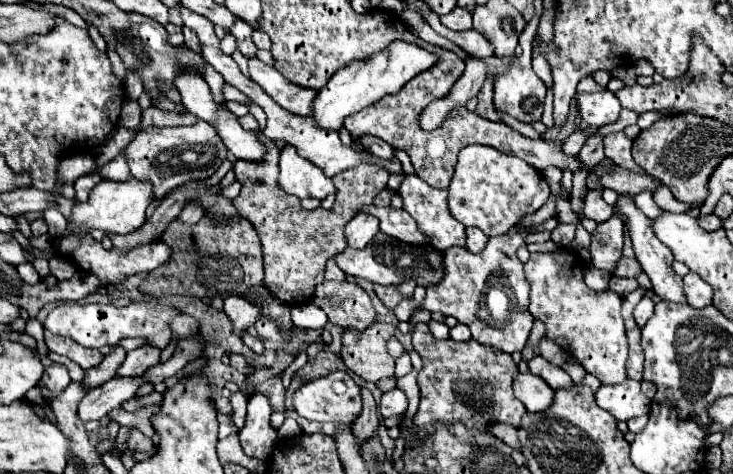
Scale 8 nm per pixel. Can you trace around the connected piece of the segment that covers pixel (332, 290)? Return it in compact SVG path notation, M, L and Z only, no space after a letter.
M348 280L324 282L316 286L312 302L324 310L332 324L342 328L364 330L376 316L366 290Z

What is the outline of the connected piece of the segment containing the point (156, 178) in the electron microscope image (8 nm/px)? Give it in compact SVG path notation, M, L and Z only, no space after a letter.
M198 120L194 126L178 128L144 128L124 150L130 172L138 180L152 182L154 196L162 200L176 186L188 184L190 180L210 178L218 166L226 160L226 146L218 140L214 128L208 122Z

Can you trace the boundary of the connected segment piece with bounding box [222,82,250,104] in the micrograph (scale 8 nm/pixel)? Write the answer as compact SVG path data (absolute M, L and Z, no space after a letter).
M226 82L224 83L222 92L226 101L237 101L243 104L250 101L246 95L242 94L237 88Z

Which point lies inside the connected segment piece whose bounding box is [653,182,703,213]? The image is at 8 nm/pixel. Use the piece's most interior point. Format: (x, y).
(663, 197)

